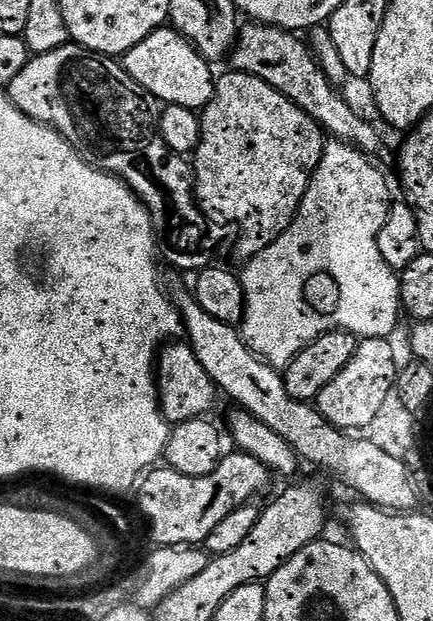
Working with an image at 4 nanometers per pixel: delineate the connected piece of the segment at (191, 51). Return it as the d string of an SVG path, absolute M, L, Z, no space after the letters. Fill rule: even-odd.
M163 25L144 40L138 41L134 49L122 56L122 66L145 95L153 100L161 99L164 105L173 103L199 112L210 101L216 88L217 76L212 75L213 64L200 55L191 40L184 38L171 25Z

